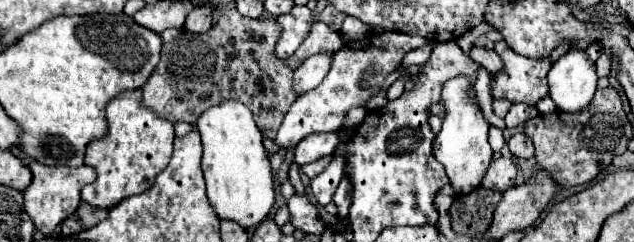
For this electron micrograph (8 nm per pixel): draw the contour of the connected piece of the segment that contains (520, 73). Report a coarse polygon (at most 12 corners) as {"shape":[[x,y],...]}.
{"shape":[[495,43],[503,73],[493,99],[535,105],[547,97],[549,59],[535,61]]}

